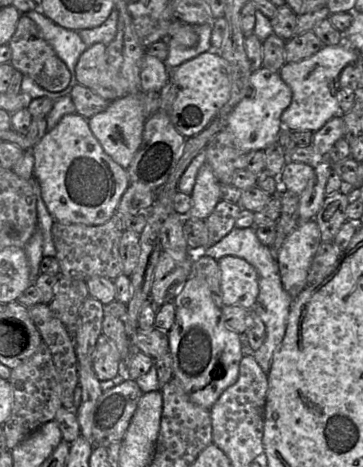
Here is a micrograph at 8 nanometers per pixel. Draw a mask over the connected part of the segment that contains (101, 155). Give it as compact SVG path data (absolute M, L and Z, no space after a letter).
M77 113L64 115L31 150L34 157L34 177L40 186L41 197L55 221L63 224L106 223L116 213L122 195L130 185L127 169L116 163L104 151L92 133L88 120Z

